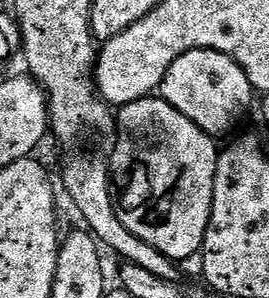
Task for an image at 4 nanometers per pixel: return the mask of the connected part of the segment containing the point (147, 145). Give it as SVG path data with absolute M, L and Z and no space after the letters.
M147 97L132 101L117 112L122 140L118 151L112 155L112 183L122 190L120 211L122 223L140 241L164 253L169 259L181 261L201 252L202 242L210 224L214 178L220 154L219 144L200 125L196 125L184 113L161 97Z

